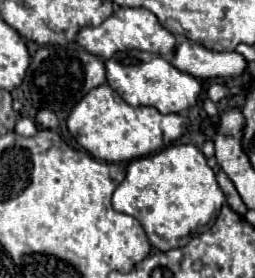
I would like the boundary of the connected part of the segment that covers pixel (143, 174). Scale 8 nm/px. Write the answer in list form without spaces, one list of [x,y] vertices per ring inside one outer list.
[[[192,144],[168,146],[150,156],[132,160],[124,182],[112,196],[112,206],[118,212],[134,216],[158,250],[182,246],[186,236],[190,240],[208,228],[218,218],[222,204],[224,192],[216,182],[216,174],[208,166],[204,154]]]

